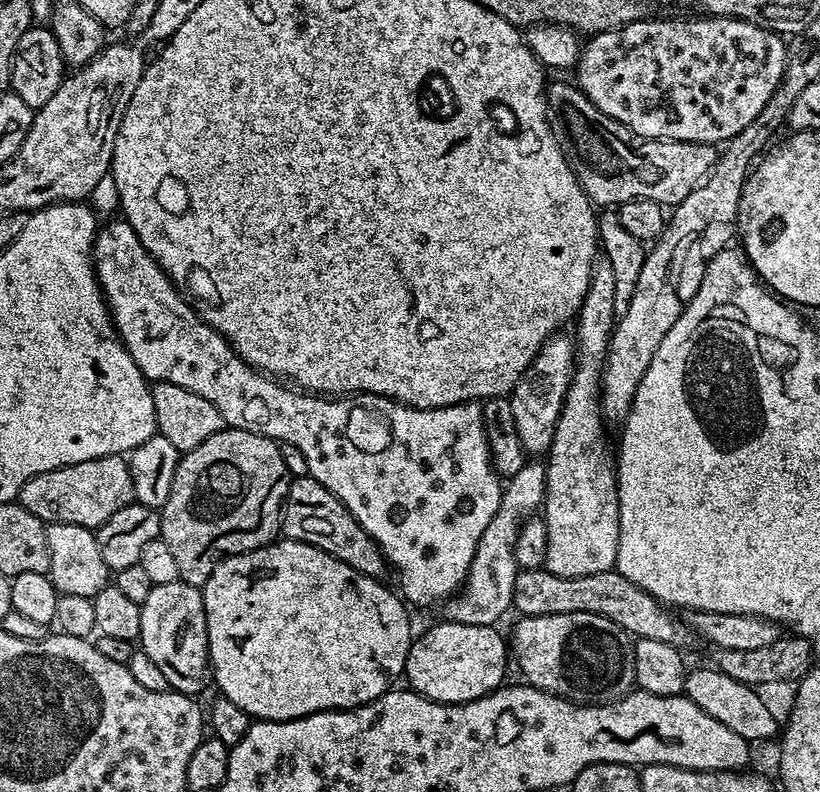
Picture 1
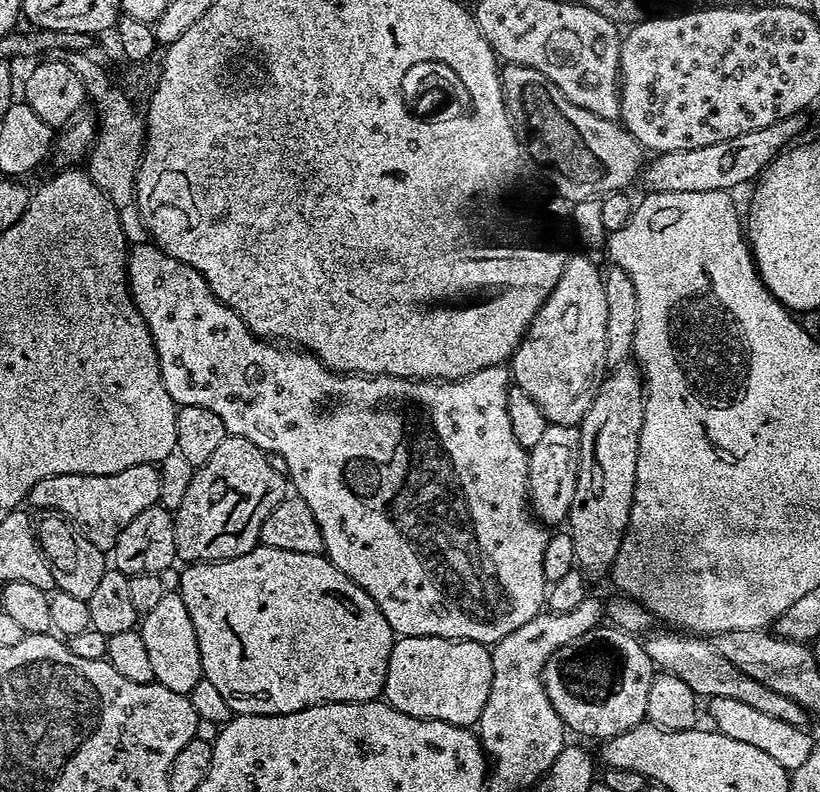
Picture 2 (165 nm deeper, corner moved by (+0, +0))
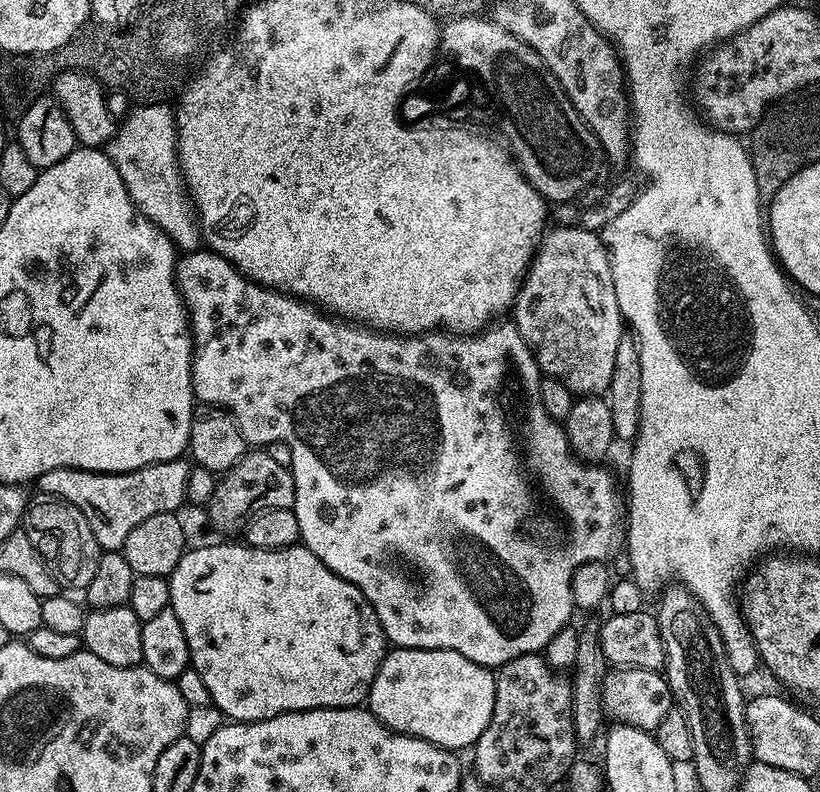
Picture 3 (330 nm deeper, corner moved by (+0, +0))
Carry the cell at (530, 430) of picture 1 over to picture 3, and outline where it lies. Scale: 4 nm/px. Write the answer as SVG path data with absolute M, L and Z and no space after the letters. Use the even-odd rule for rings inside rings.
M579 226L554 228L541 239L532 263L524 273L524 281L516 295L514 323L535 354L536 364L543 375L566 382L568 389L577 397L598 396L608 391L610 374L614 374L614 354L618 354L618 342L626 332L618 298L614 294L608 250L595 231Z

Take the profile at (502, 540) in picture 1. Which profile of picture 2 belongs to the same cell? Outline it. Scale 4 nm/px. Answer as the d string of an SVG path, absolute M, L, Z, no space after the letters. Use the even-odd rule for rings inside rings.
M549 424L546 434L542 434L542 438L530 450L528 458L530 500L535 511L549 525L556 524L559 520L560 523L567 521L568 511L574 502L574 490L578 486L581 454L580 429L574 424L568 426Z

